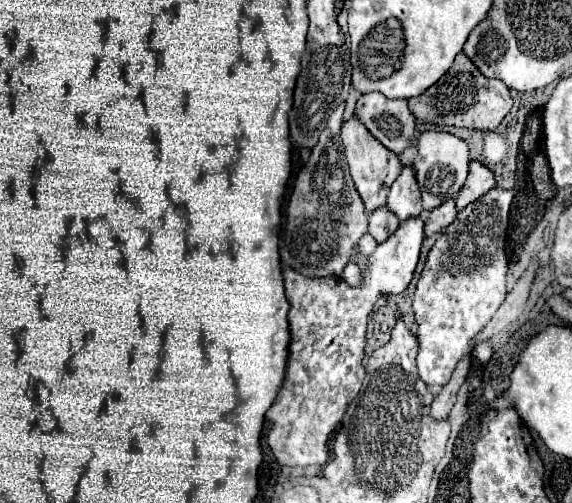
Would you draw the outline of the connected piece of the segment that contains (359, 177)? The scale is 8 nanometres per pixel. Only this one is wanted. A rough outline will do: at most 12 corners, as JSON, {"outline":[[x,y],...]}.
{"outline":[[358,118],[340,132],[366,212],[386,206],[402,172]]}

